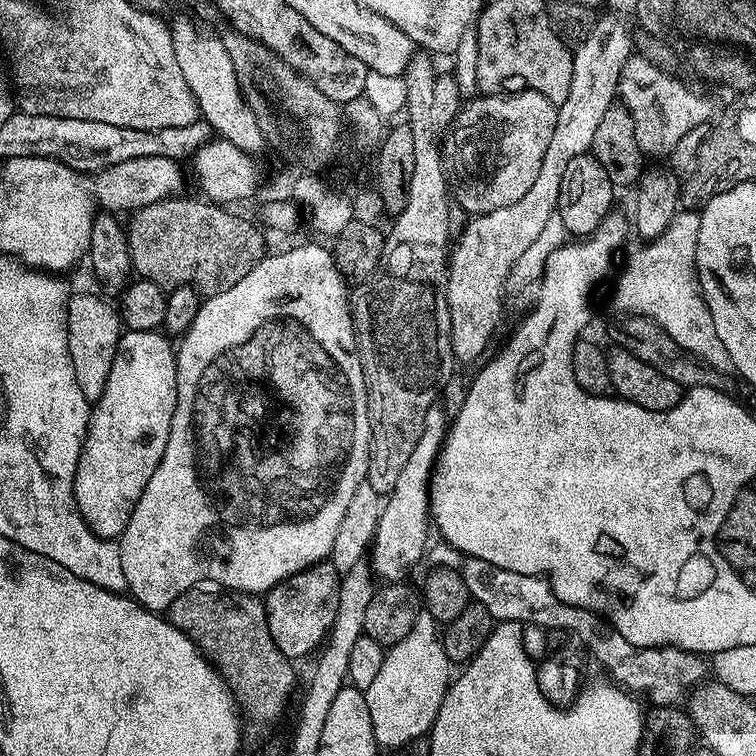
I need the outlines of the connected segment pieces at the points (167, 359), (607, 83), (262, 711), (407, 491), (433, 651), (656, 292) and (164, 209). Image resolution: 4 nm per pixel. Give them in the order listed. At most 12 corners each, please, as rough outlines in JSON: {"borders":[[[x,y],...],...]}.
{"borders":[[[125,331],[74,478],[103,540],[162,462],[176,348]],[[616,16],[572,53],[534,186],[476,214],[448,261],[452,355],[488,348],[504,283],[557,215],[634,54]],[[199,587],[166,618],[243,715],[276,720],[296,688],[263,599]],[[426,412],[422,438],[383,501],[370,547],[381,581],[424,556],[428,490],[449,413]],[[417,611],[363,689],[377,745],[427,737],[453,679]],[[677,211],[615,277],[617,313],[720,374],[732,359],[696,276],[699,211]],[[188,194],[127,221],[135,275],[201,297],[264,259],[244,216]]]}

